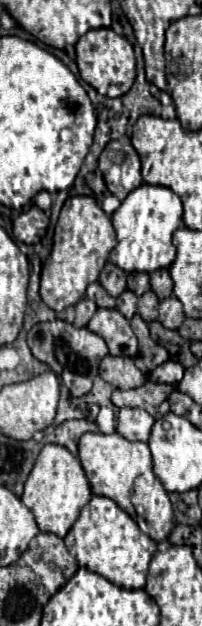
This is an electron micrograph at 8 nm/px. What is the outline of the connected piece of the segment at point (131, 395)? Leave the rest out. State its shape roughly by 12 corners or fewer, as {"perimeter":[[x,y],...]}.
{"perimeter":[[148,380],[134,390],[114,390],[118,408],[144,408],[154,416],[172,394],[170,384]]}

